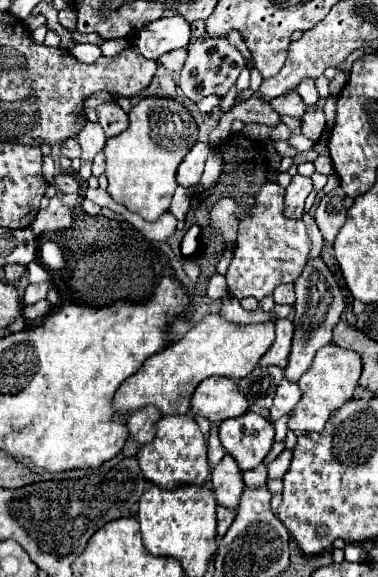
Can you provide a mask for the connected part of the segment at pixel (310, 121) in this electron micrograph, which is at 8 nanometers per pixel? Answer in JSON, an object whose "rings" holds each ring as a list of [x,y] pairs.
{"rings":[[[307,107],[305,115],[301,117],[301,133],[303,133],[305,137],[309,137],[313,143],[319,143],[323,129],[325,129],[325,115],[323,115],[323,109]]]}

